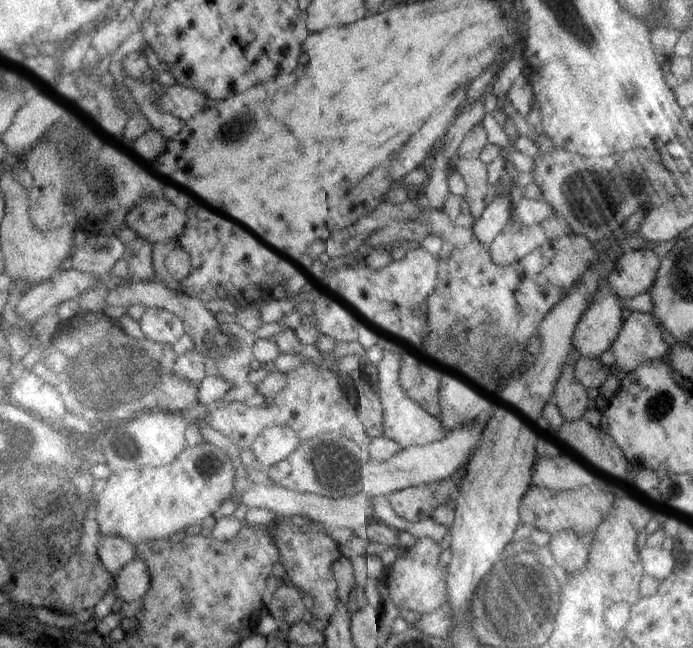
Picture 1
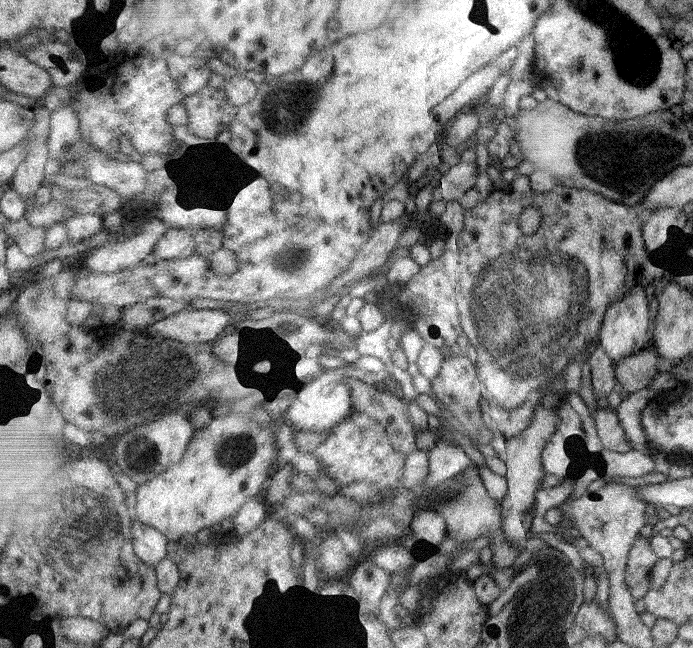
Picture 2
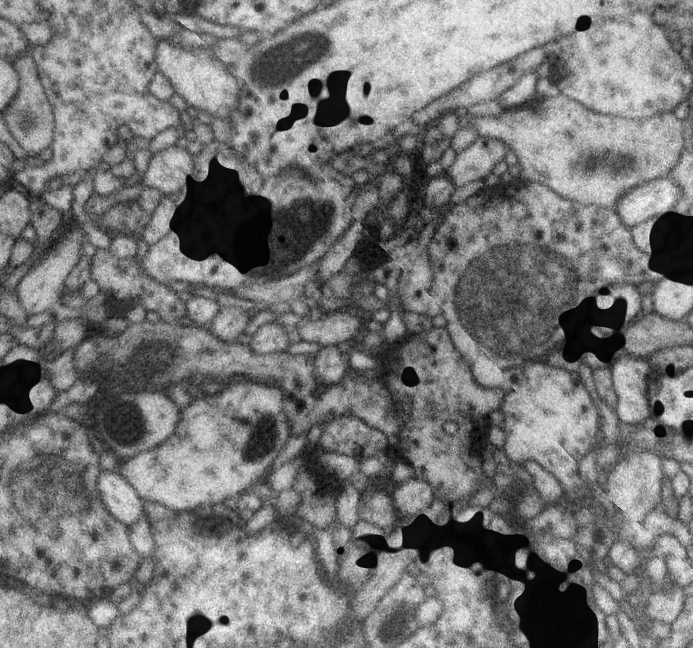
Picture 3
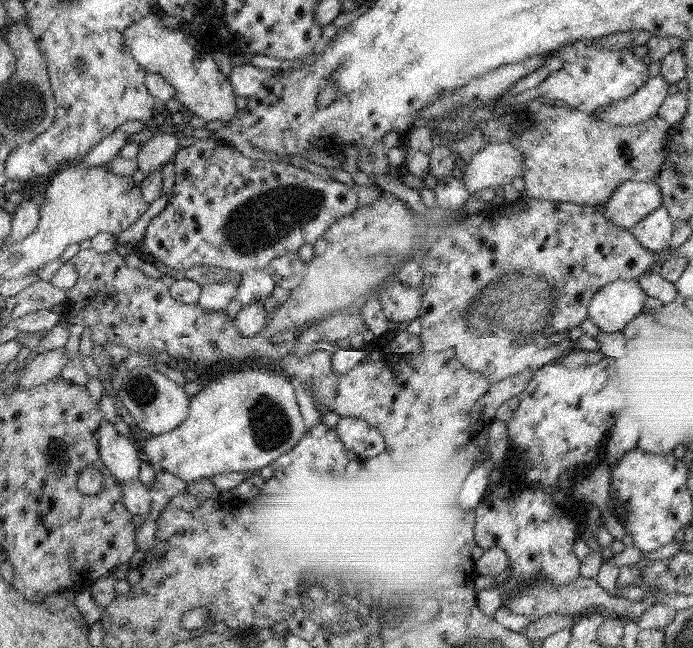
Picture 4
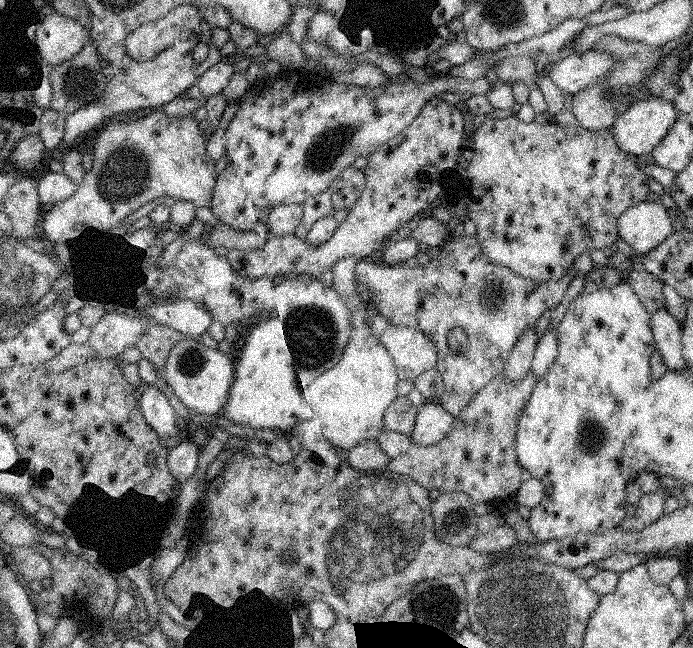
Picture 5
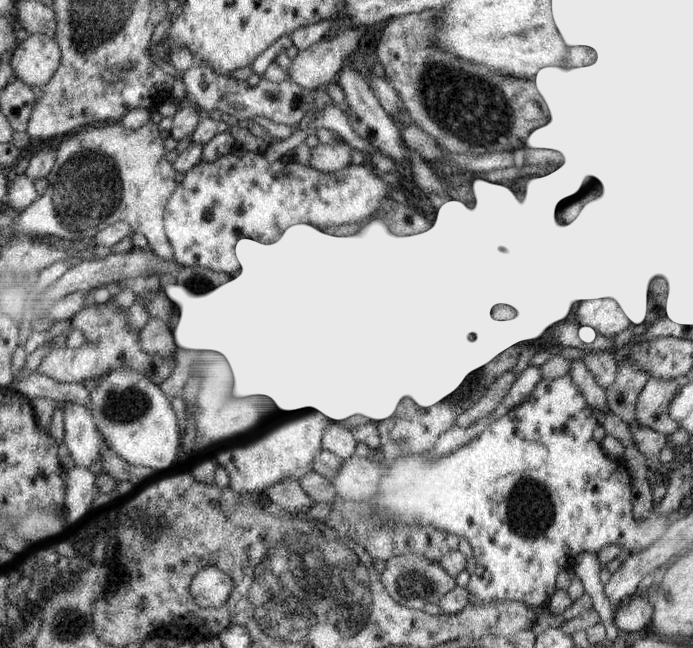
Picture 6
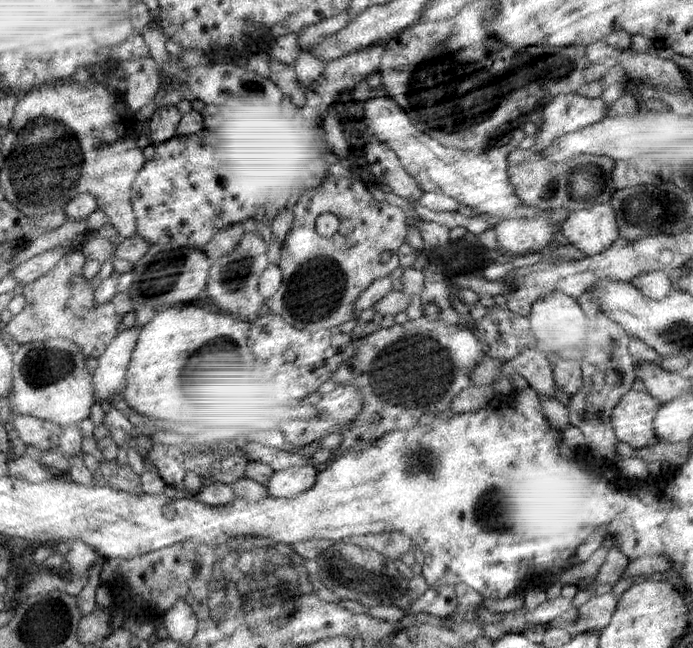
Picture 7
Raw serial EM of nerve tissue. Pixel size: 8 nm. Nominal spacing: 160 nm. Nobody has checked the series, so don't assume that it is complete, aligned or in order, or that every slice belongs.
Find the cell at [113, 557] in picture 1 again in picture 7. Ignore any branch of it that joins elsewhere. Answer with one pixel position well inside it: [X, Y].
[1, 361]

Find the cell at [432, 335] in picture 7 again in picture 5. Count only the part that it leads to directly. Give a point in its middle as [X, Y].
[490, 304]

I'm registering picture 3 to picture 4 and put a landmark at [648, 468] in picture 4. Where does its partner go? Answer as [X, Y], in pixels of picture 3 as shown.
[645, 485]

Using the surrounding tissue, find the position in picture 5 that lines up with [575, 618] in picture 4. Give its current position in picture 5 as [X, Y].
[619, 558]

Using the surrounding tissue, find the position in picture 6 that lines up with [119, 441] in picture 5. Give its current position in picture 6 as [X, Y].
[50, 486]

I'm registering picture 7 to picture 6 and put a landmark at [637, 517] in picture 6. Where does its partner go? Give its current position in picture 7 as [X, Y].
[601, 530]

